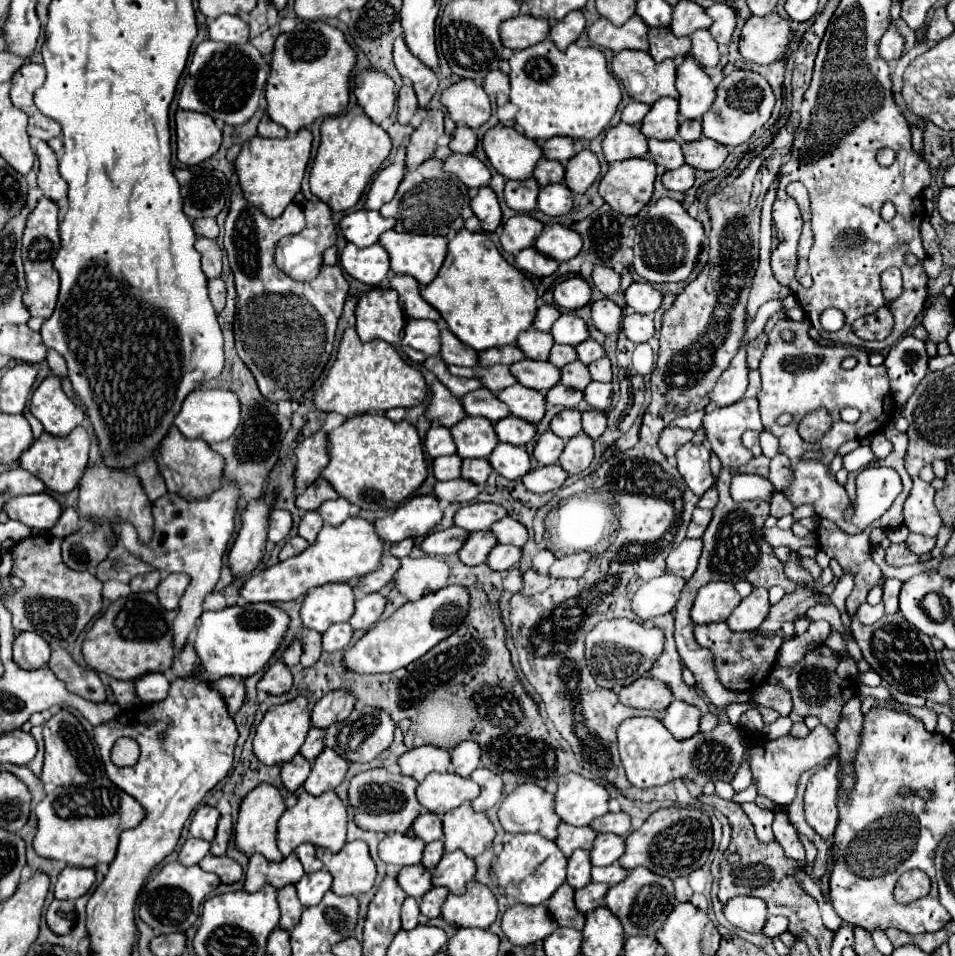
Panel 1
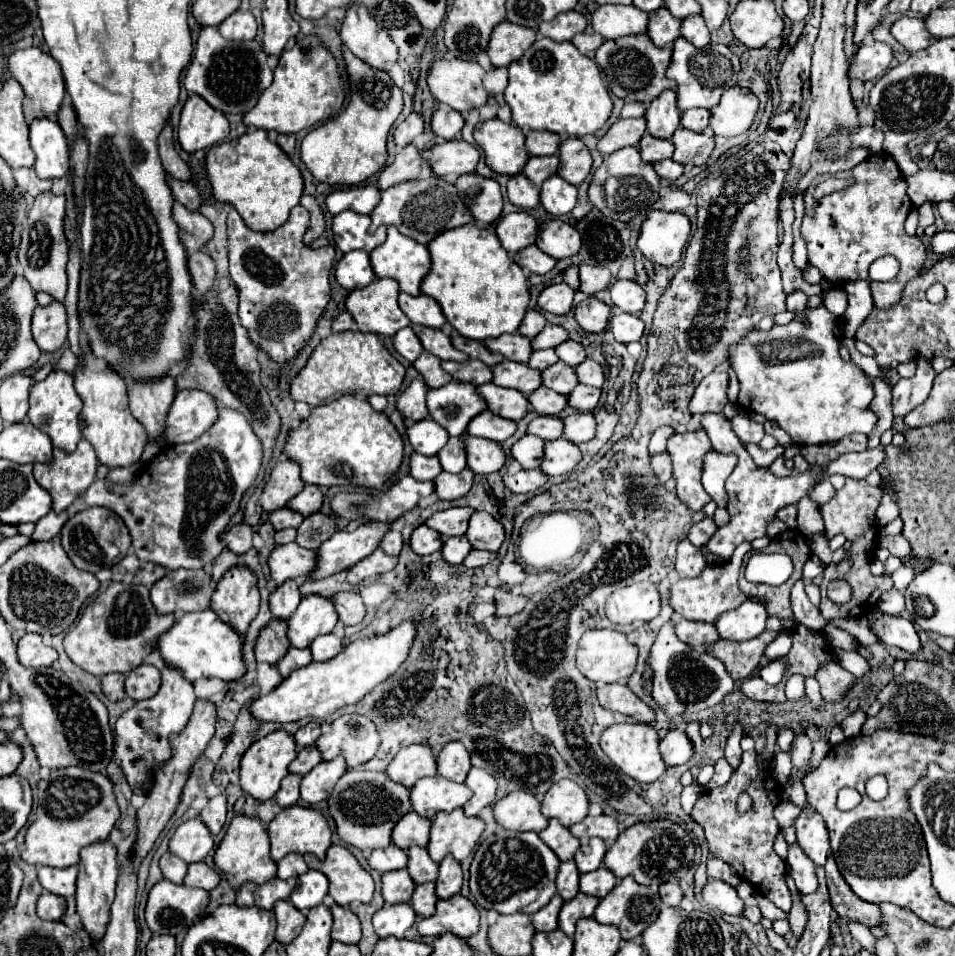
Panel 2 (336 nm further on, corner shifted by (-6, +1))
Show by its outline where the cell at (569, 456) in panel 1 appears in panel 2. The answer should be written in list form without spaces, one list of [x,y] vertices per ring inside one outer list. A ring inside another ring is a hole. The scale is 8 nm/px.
[[[556,438],[552,442],[546,442],[544,446],[540,470],[546,476],[562,476],[572,472],[580,460],[582,460],[582,452],[578,446],[572,446],[564,438]]]

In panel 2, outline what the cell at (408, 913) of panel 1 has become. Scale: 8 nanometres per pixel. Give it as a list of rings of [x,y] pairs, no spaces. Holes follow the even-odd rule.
[[[390,904],[372,916],[372,926],[378,938],[404,938],[404,932],[416,922],[416,912],[408,904]]]

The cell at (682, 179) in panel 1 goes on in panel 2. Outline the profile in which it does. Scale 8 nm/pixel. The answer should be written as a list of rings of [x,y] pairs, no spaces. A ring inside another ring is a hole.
[[[660,160],[654,164],[654,170],[660,178],[666,178],[666,180],[676,180],[682,172],[684,172],[684,166],[674,162],[674,160]]]

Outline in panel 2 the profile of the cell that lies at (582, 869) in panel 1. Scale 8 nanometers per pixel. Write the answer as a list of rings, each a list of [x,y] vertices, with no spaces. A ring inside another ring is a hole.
[[[574,860],[570,862],[562,862],[560,864],[560,870],[558,870],[558,878],[556,878],[556,888],[558,888],[558,894],[564,898],[564,900],[570,900],[578,894],[578,870],[576,870],[576,864]]]

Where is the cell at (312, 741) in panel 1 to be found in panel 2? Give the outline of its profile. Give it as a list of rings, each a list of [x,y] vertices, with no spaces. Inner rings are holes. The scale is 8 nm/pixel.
[[[306,746],[306,748],[302,748],[302,750],[298,752],[298,756],[290,762],[288,772],[304,776],[304,774],[308,774],[318,762],[322,762],[322,758],[318,756],[318,750],[316,750],[314,746]]]

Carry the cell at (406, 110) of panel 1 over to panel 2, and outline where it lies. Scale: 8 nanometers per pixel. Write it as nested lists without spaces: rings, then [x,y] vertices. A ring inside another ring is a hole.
[[[412,112],[396,130],[394,130],[394,142],[398,148],[404,148],[408,146],[416,136],[420,136],[424,130],[424,122],[422,122],[422,116]]]

